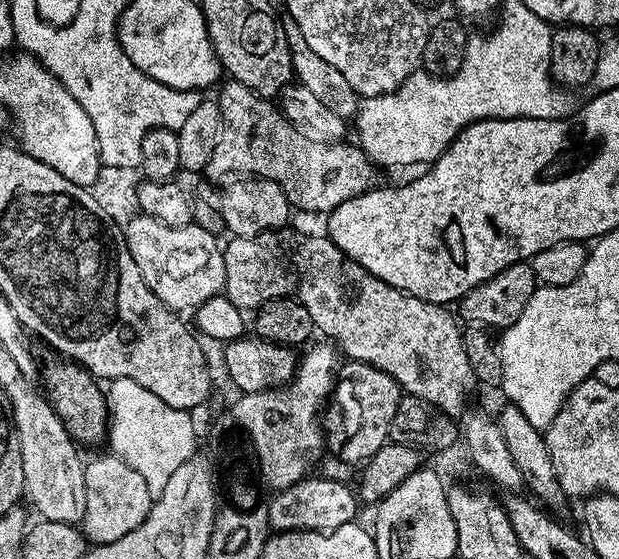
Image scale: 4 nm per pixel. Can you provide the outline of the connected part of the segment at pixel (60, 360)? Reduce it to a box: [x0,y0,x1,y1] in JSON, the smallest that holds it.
[43,353,109,444]

